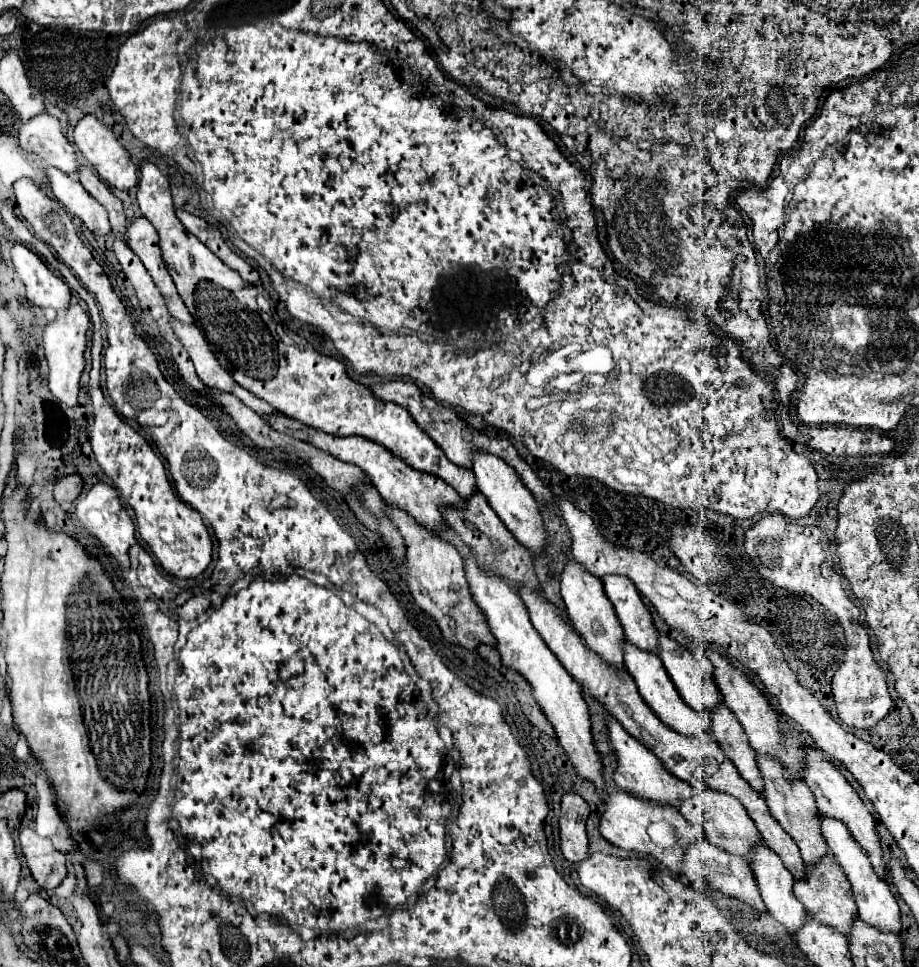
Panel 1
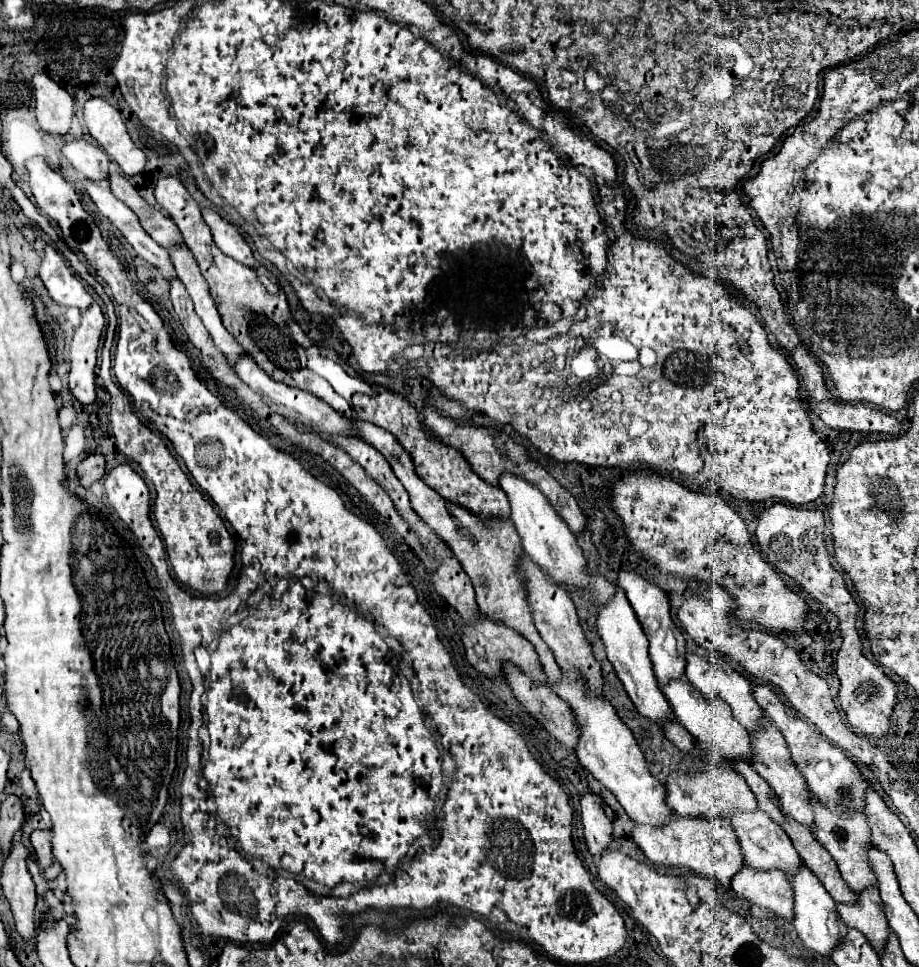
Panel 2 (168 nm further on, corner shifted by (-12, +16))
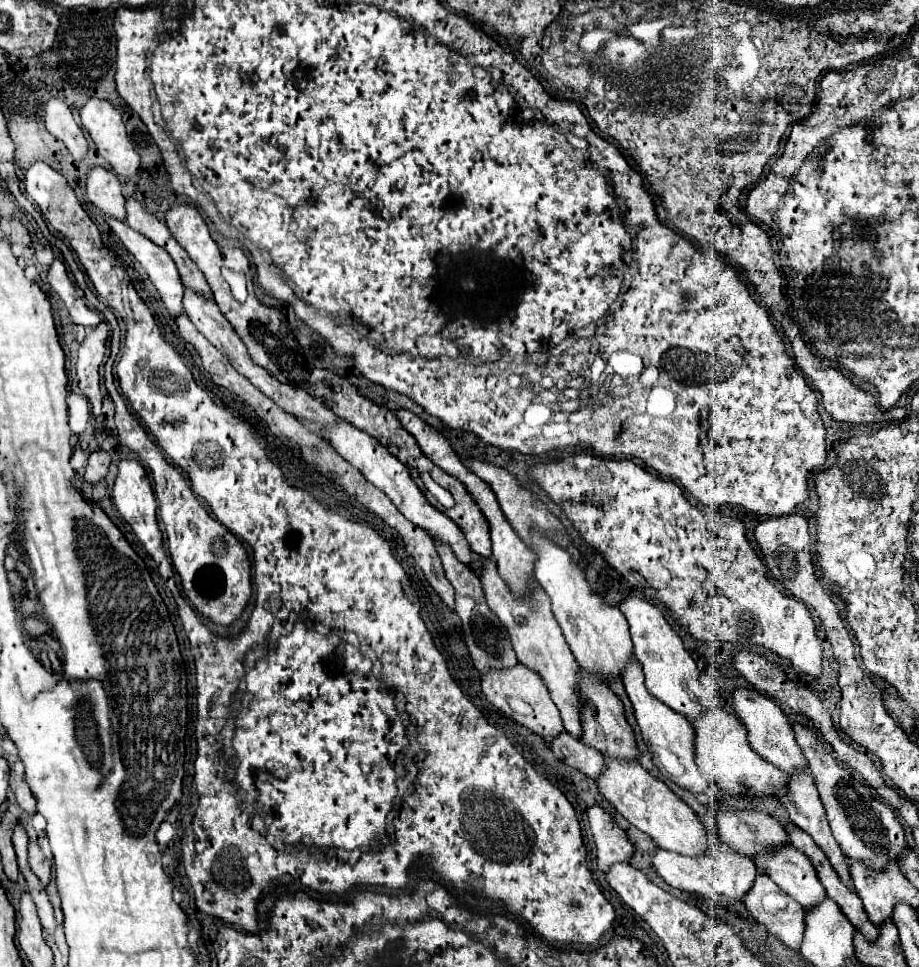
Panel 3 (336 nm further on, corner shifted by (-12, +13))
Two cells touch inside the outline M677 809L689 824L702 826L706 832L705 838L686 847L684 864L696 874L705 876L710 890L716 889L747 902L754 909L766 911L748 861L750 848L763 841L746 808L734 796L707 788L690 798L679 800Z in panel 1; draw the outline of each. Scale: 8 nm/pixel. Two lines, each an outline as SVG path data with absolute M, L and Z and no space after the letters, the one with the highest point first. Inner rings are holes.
M707 788L690 798L679 800L677 809L689 824L704 828L705 838L714 844L714 847L723 848L734 856L748 859L750 848L756 843L763 843L746 808L734 796Z
M706 838L690 843L690 846L686 847L683 858L684 864L690 870L694 870L700 876L705 876L710 890L716 889L722 894L747 902L754 909L766 911L748 859L729 854L723 848L714 847L714 844Z

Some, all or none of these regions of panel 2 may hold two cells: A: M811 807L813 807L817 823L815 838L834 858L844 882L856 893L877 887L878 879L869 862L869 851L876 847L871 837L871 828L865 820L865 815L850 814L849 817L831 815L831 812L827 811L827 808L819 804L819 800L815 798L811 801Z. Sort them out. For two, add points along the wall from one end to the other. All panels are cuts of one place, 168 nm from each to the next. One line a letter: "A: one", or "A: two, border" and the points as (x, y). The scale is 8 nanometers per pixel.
A: one

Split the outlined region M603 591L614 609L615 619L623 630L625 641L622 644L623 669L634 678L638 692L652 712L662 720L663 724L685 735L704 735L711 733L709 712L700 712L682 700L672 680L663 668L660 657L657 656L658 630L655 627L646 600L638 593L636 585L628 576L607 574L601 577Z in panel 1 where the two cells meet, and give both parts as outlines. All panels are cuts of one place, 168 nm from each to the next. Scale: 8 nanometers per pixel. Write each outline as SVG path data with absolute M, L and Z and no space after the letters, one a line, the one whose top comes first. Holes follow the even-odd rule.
M607 574L601 577L601 581L625 640L644 651L657 653L659 632L649 608L645 605L646 600L638 593L631 578L620 574Z
M628 640L622 644L623 669L626 669L630 676L634 678L638 692L642 695L644 702L650 706L652 712L662 720L663 724L681 732L685 735L704 735L711 733L711 719L709 712L700 712L692 709L692 707L682 700L678 690L676 690L672 680L663 668L660 657L657 653L644 651L642 648L636 647Z

